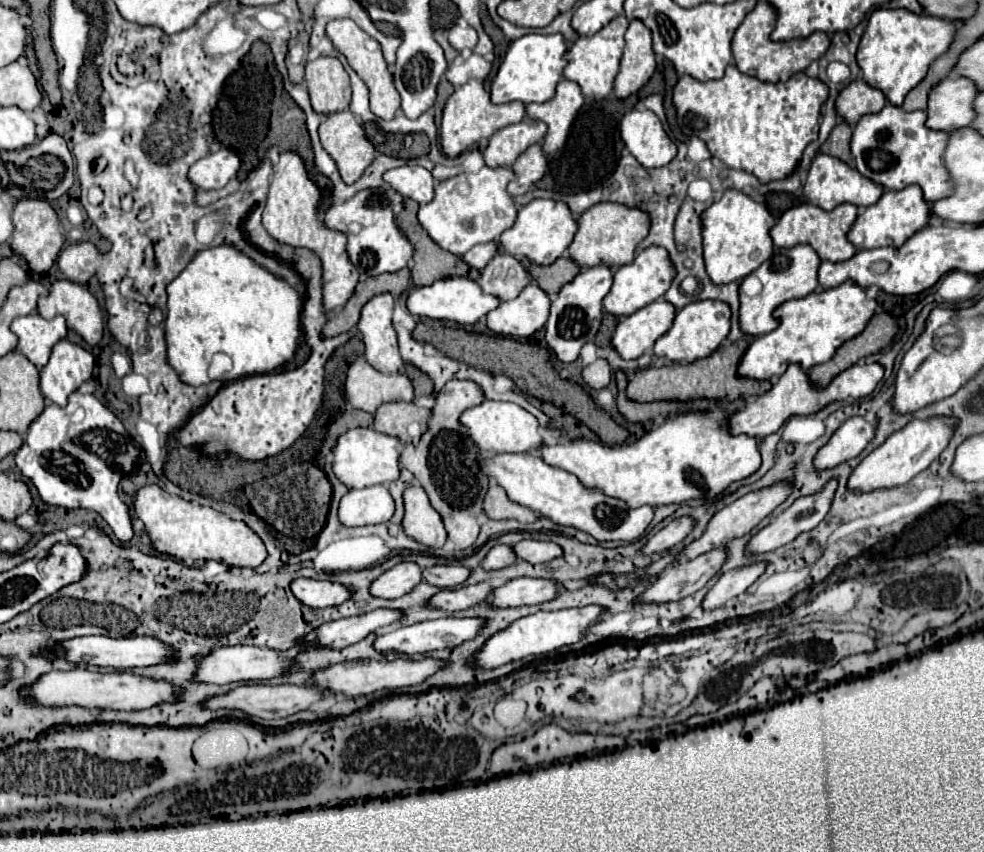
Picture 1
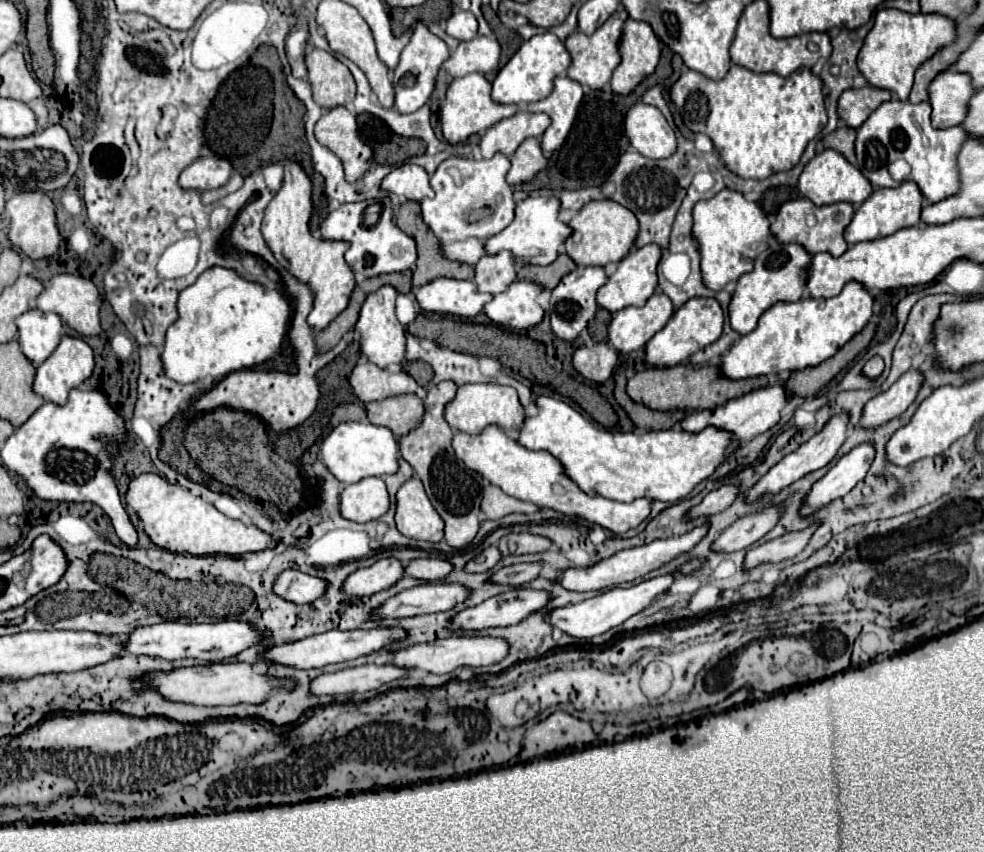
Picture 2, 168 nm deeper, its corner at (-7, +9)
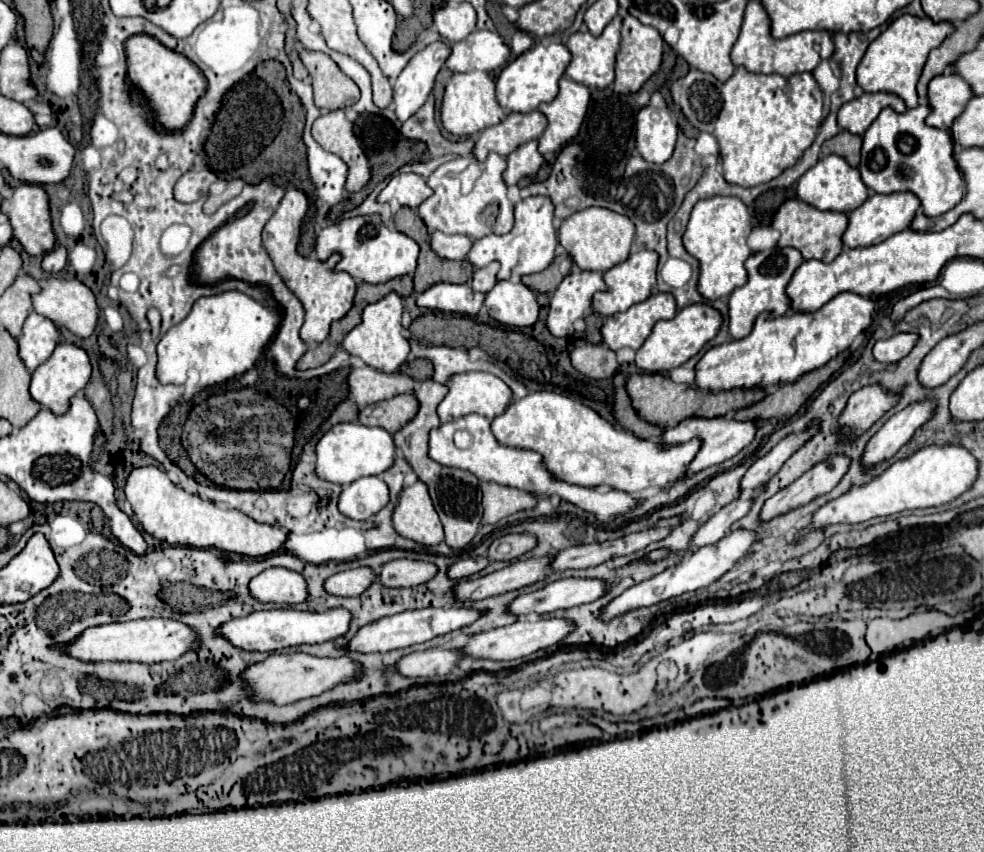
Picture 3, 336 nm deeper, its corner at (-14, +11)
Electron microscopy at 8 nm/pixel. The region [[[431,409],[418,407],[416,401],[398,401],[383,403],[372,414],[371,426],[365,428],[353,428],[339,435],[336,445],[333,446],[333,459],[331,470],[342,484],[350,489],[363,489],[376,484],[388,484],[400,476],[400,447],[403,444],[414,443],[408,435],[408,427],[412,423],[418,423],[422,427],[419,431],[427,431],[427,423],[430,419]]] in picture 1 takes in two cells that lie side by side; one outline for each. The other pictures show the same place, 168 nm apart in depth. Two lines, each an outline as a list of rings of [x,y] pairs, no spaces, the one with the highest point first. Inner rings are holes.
[[[398,401],[394,403],[383,403],[377,411],[372,414],[371,427],[378,433],[398,438],[401,444],[414,443],[408,435],[408,427],[412,423],[418,423],[422,427],[419,431],[427,431],[427,423],[430,419],[431,409],[418,407],[416,401]]]
[[[371,426],[353,428],[339,435],[336,445],[333,446],[331,470],[342,484],[350,489],[363,489],[376,484],[388,484],[400,476],[400,447],[398,438],[374,431]]]

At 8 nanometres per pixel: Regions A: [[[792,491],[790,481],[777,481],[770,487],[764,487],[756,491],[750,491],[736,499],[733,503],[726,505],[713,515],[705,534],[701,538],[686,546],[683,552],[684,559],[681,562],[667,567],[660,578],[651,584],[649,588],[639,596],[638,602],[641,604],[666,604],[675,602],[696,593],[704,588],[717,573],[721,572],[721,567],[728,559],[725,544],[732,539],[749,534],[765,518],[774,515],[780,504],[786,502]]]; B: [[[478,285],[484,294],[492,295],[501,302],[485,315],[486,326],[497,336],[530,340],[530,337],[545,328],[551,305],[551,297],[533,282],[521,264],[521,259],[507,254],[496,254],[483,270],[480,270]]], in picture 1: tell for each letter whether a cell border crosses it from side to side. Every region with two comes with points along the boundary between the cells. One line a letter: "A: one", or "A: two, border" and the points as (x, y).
A: two, border (724, 545), (702, 552), (693, 558), (684, 559)
B: two, border (532, 281), (518, 294), (501, 302)

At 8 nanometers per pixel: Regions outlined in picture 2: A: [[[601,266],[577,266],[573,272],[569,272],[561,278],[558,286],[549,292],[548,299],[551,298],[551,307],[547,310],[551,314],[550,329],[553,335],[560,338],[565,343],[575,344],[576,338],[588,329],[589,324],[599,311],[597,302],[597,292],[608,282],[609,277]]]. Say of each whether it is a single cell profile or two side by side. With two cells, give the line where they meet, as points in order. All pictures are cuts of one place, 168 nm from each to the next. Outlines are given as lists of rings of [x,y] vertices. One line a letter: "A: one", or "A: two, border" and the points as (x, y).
A: one

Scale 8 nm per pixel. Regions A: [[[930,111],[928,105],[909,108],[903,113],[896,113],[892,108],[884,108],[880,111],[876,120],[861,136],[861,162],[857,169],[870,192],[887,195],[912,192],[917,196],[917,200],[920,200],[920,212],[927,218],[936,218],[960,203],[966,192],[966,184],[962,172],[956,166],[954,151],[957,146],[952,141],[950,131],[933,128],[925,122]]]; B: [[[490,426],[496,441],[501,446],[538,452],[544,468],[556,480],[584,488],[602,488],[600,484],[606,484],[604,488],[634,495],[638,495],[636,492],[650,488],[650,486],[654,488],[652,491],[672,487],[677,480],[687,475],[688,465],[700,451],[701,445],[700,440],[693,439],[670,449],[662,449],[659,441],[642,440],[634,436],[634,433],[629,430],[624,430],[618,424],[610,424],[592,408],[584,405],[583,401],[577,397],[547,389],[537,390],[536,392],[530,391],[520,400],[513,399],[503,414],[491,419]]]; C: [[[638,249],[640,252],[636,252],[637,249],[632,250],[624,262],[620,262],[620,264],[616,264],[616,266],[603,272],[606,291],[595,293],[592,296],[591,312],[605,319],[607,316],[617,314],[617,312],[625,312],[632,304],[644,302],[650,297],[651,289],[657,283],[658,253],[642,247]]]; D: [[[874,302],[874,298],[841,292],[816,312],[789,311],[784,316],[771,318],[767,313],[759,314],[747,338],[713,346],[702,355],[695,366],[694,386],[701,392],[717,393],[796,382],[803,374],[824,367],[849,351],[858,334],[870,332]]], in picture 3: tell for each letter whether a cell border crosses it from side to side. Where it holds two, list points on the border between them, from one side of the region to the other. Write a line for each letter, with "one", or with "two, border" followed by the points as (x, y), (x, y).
A: one
B: one
C: one
D: one

